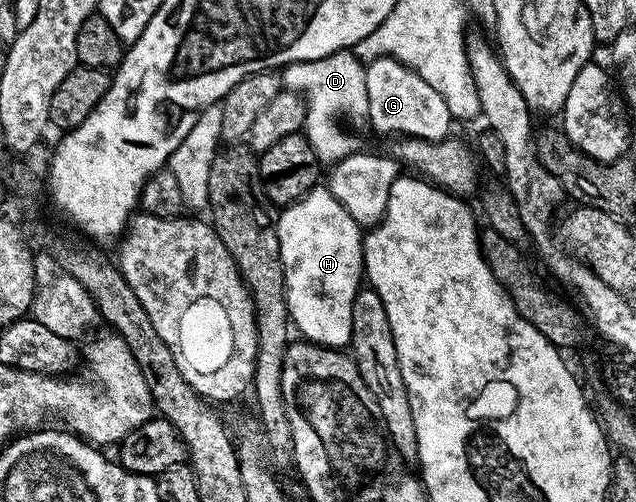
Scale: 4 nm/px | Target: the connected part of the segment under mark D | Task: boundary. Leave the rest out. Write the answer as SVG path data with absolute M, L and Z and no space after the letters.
M341 49L338 53L332 53L323 59L300 61L288 66L287 77L290 90L309 95L303 132L313 144L317 158L322 163L336 163L351 156L358 148L357 141L337 126L337 117L345 116L353 121L364 122L369 116L365 65L357 58L356 52Z

